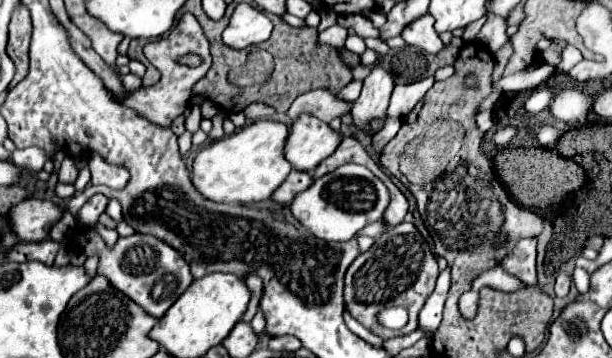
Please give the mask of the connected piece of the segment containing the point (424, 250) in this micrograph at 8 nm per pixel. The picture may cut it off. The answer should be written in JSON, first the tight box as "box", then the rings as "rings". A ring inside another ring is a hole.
{"box":[345,221,439,339],"rings":[[[403,221],[397,227],[391,227],[389,231],[385,231],[379,239],[375,237],[375,243],[371,245],[371,249],[361,253],[349,265],[345,273],[345,309],[371,333],[383,339],[407,335],[415,331],[417,315],[425,299],[433,293],[437,275],[439,275],[437,259],[433,257],[429,245],[425,243],[425,239],[421,237],[421,233],[415,229],[413,223]],[[395,305],[403,305],[409,311],[409,323],[399,331],[385,329],[383,325],[379,325],[375,317],[377,311],[385,307],[395,307]]]}

